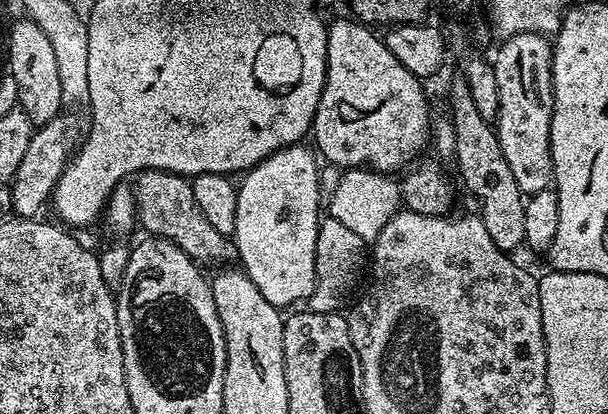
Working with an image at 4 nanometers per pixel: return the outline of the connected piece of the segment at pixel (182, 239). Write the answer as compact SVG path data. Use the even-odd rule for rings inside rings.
M139 171L133 178L138 225L143 225L148 235L169 240L198 264L205 264L218 254L234 255L234 241L228 235L217 232L217 228L211 227L209 220L205 220L205 215L201 213L201 208L197 208L197 199L193 196L191 183L190 177L173 172Z

